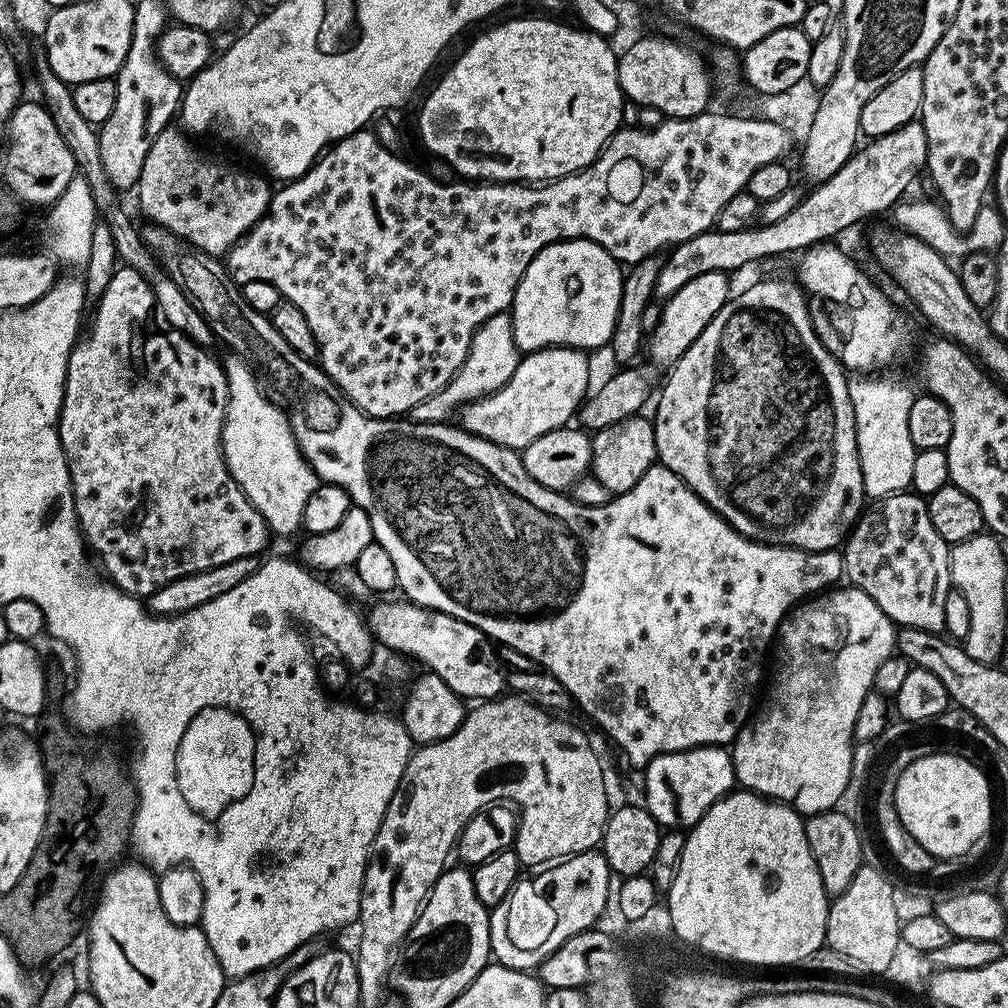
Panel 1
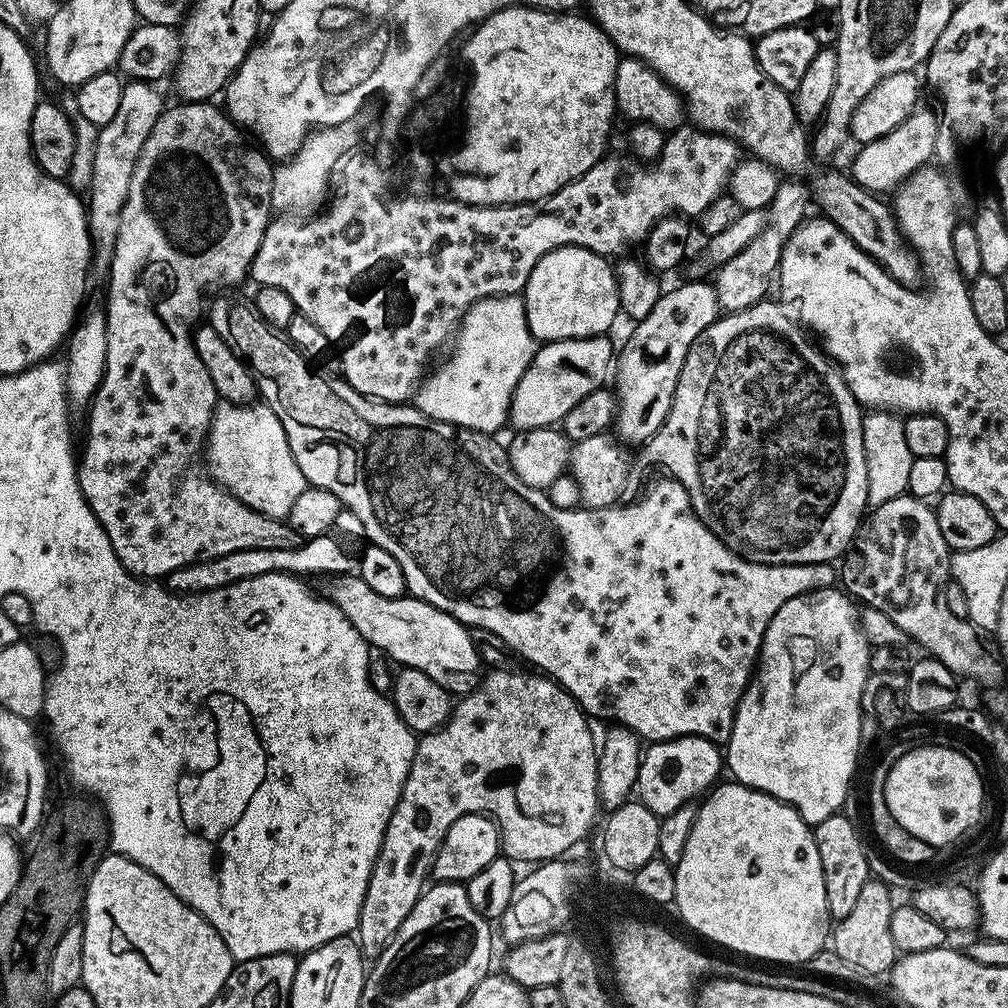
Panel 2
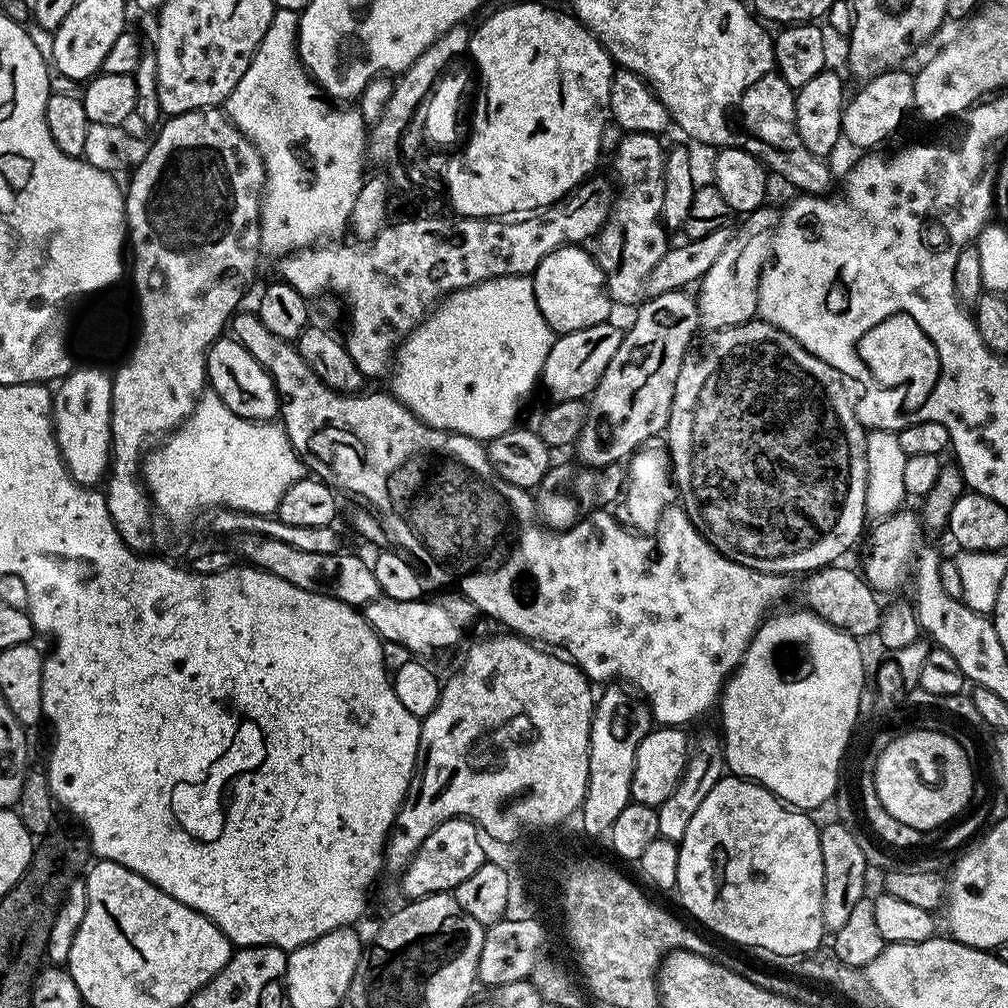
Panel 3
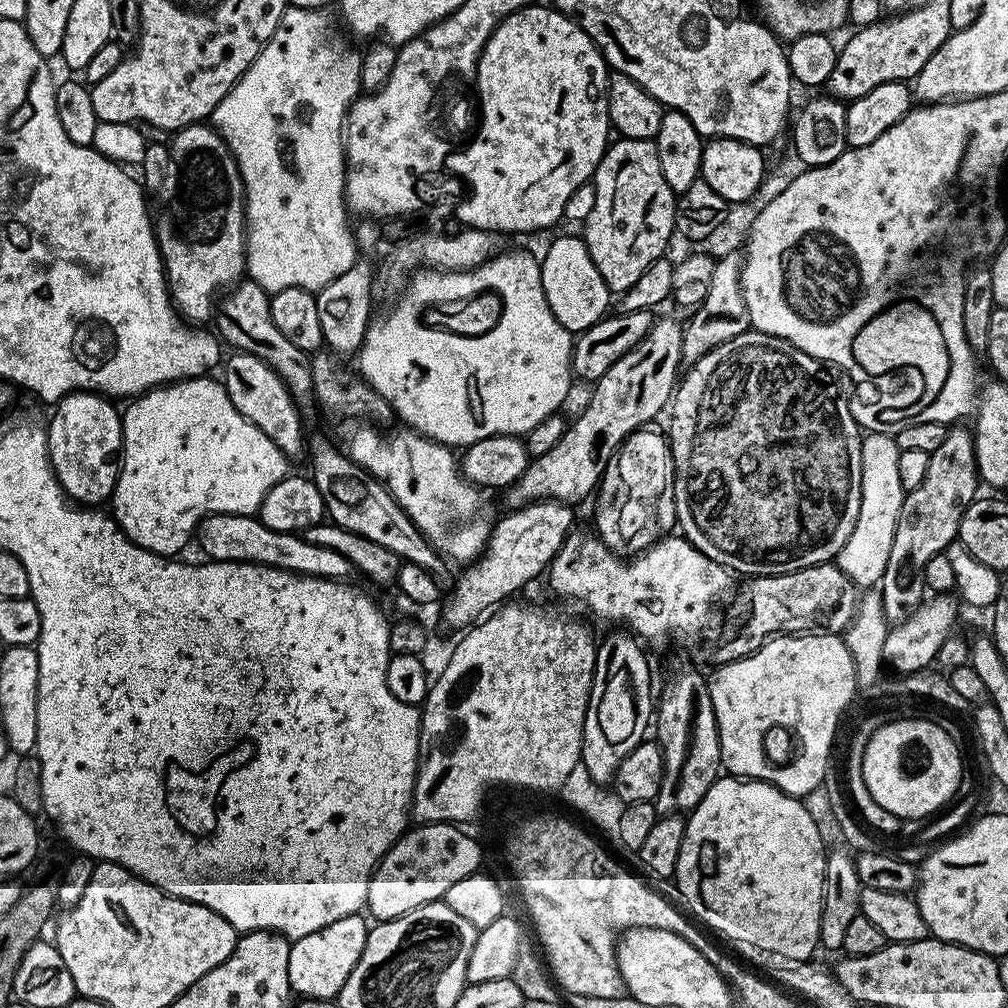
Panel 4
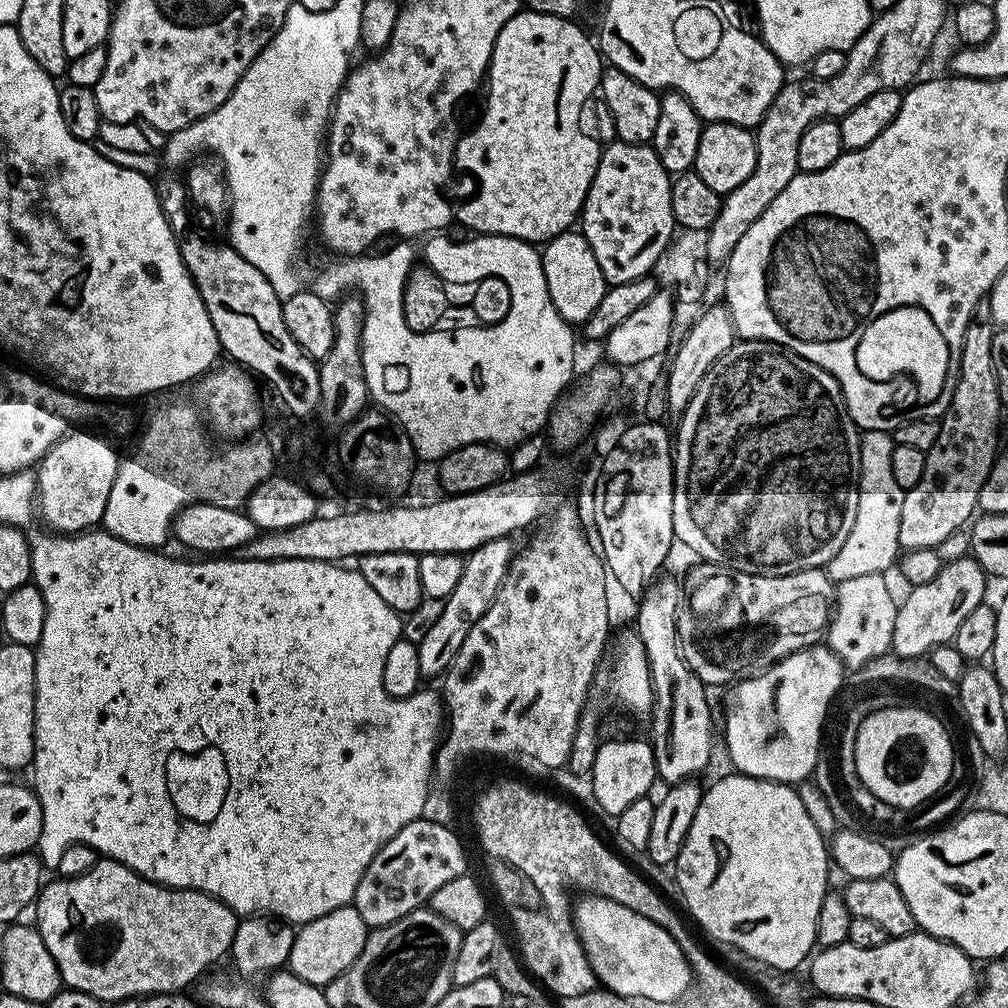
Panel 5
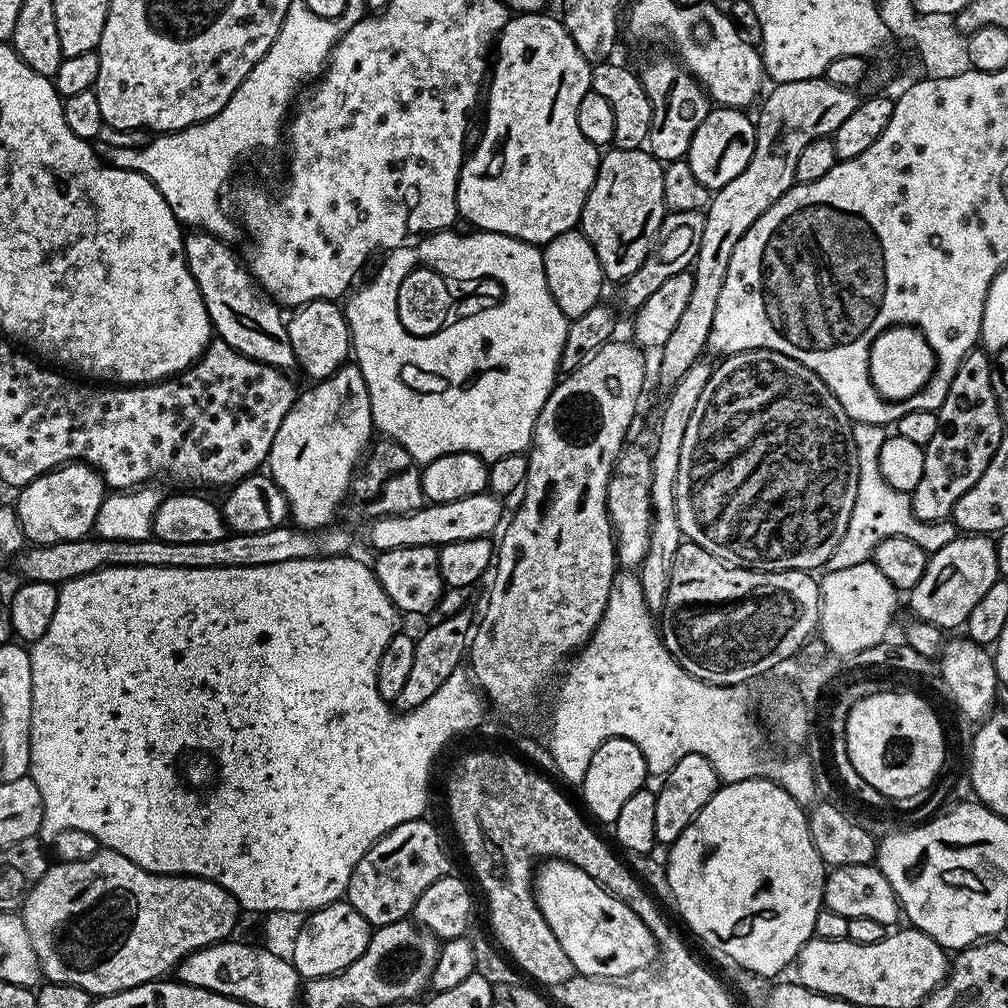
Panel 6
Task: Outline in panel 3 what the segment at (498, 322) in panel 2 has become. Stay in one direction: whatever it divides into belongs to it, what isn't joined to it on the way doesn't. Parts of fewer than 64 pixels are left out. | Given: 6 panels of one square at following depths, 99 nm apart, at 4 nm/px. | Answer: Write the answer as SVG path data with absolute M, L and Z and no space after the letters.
M503 276L502 278L494 278L487 280L481 284L475 284L469 288L463 288L457 292L451 292L450 295L443 297L440 303L436 305L434 310L442 310L442 306L446 306L444 316L482 316L476 324L472 332L458 332L458 336L448 336L444 332L419 332L414 329L407 338L404 339L403 344L400 345L394 367L390 373L390 381L392 380L392 388L390 387L391 395L395 396L401 404L407 406L408 409L424 424L430 427L437 428L438 430L457 432L458 434L469 436L481 442L487 442L498 438L502 434L506 434L512 428L517 427L520 416L520 407L528 400L528 395L535 390L536 384L541 383L544 375L544 365L548 362L548 355L552 353L552 342L554 333L552 328L546 322L546 318L542 314L542 310L538 308L538 298L534 294L534 286L531 279L527 276Z

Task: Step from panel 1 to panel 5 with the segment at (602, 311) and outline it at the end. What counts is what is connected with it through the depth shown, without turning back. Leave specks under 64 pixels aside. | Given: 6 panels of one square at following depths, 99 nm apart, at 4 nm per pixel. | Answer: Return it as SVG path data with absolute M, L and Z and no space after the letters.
M579 231L563 232L543 245L542 259L546 286L550 290L550 302L554 302L558 314L562 314L562 318L569 324L583 325L584 320L594 314L598 302L602 302L606 287L598 258L594 258L594 250L590 250L590 242L586 242Z

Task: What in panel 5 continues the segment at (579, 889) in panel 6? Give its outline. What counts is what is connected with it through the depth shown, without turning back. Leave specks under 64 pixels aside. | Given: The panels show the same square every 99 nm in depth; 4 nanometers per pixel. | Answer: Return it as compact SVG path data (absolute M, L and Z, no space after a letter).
M584 894L579 898L581 900L576 900L571 909L572 923L575 925L577 938L580 939L588 956L589 966L592 967L595 979L607 991L616 992L619 996L636 996L644 1002L651 1000L653 1005L660 1002L671 1005L676 999L679 1001L693 987L694 977L688 959L685 958L678 942L666 929L650 922L650 918L622 906L617 900L595 894Z

